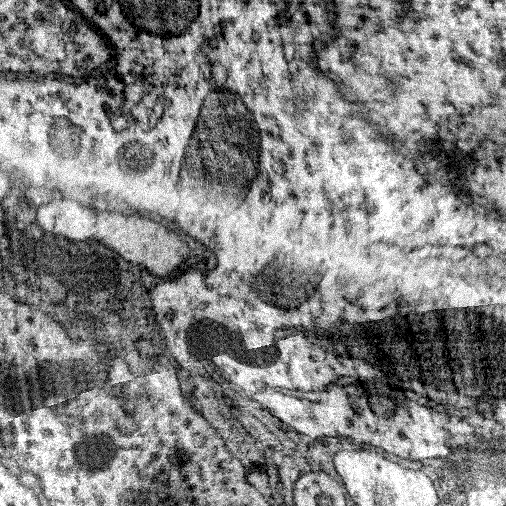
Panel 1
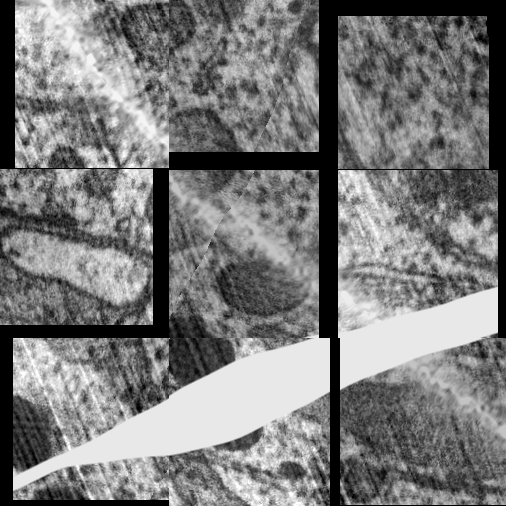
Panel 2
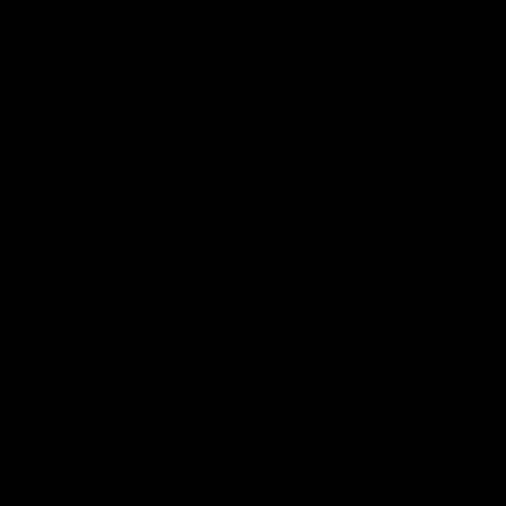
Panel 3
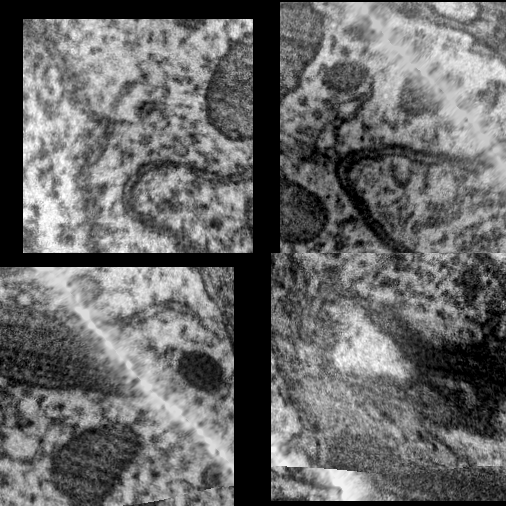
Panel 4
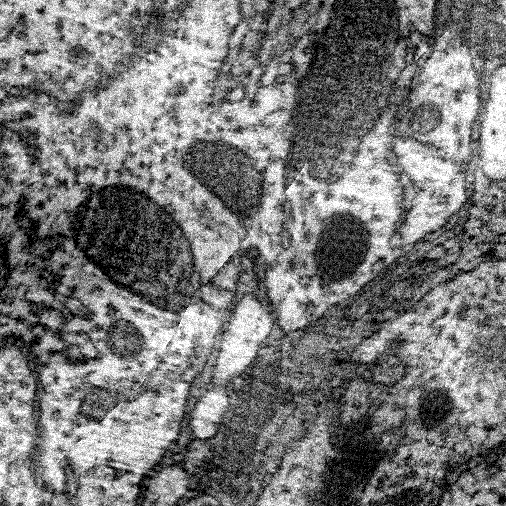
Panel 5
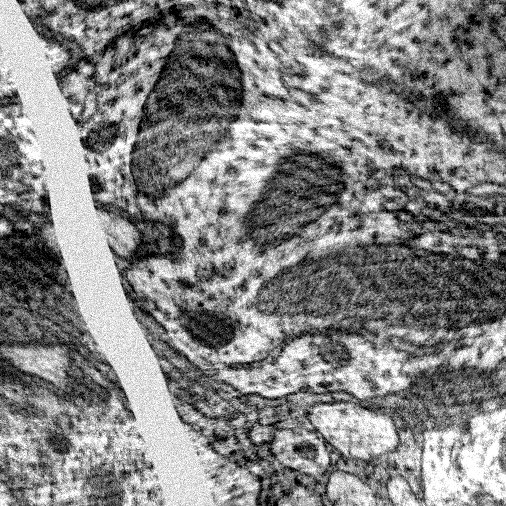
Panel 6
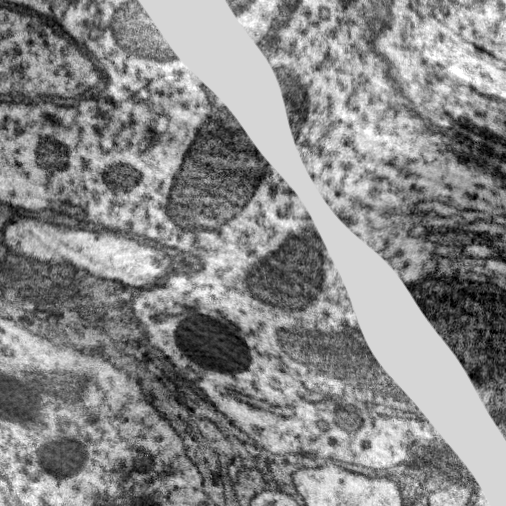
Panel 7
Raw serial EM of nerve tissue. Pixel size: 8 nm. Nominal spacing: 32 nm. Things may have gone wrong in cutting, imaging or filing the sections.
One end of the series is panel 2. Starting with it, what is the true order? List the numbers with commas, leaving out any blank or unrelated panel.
2, 7, 1, 5, 6, 4

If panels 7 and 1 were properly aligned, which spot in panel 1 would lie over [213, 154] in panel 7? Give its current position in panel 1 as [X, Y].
[214, 139]

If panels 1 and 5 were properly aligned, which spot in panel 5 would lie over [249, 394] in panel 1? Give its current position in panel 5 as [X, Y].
[406, 249]

